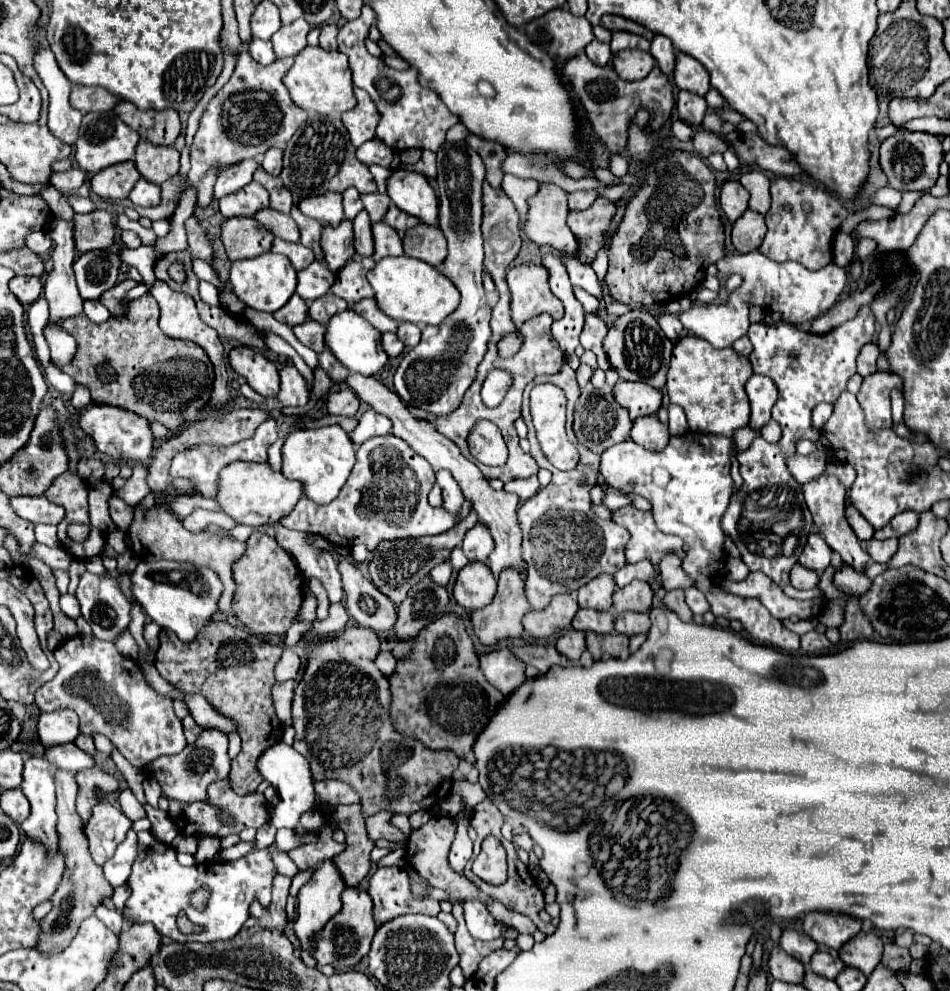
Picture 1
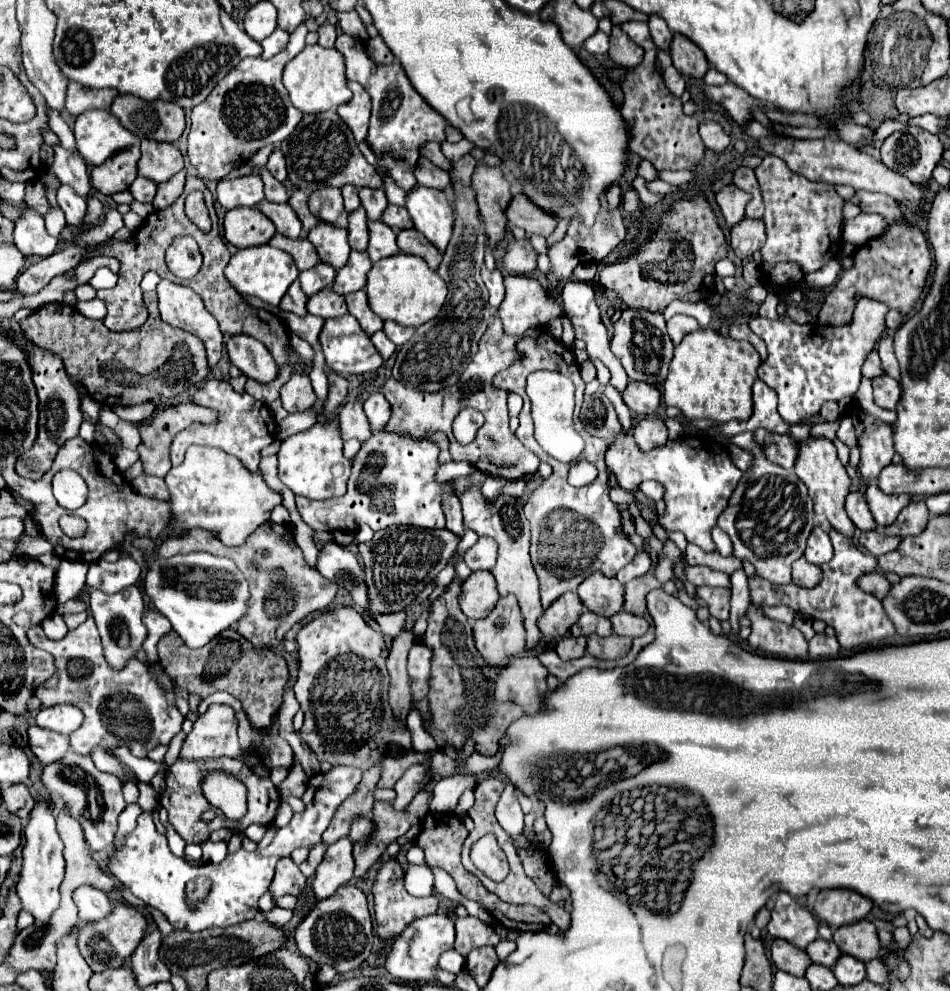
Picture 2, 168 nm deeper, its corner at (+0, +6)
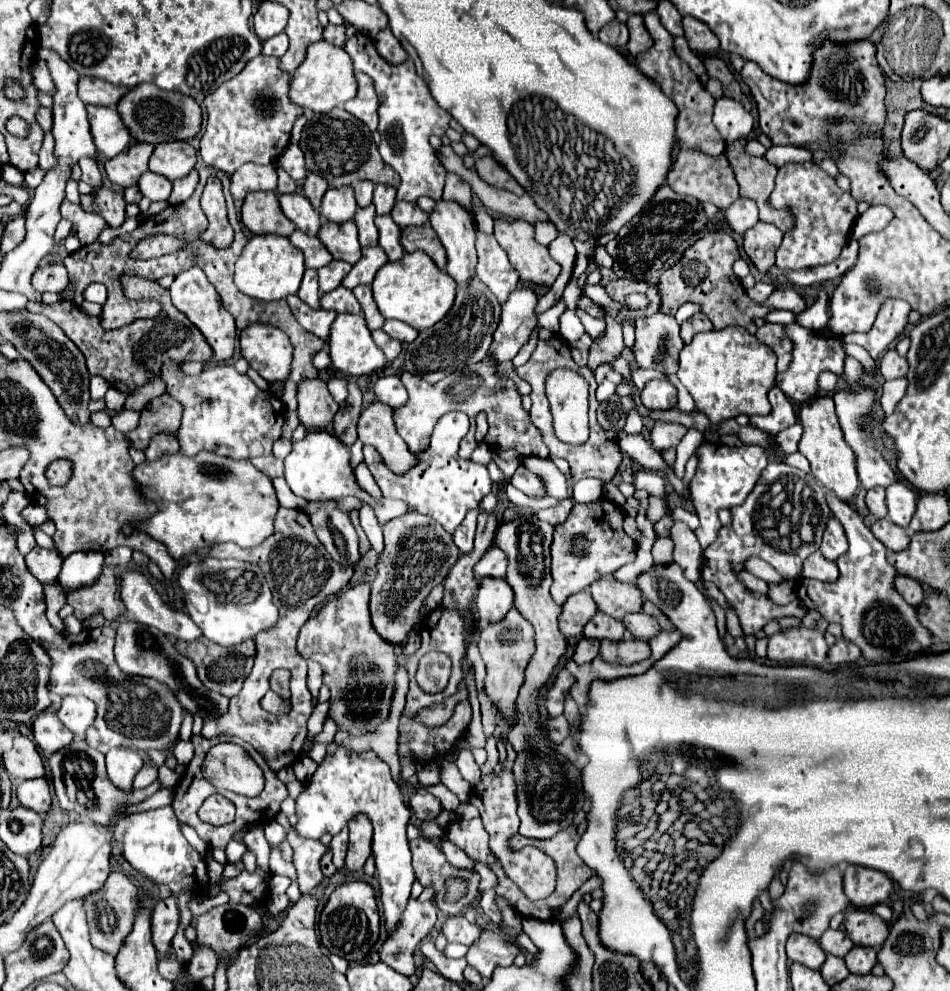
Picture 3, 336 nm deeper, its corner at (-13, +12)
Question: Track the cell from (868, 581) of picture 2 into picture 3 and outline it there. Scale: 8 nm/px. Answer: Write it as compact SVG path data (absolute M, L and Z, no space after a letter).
M897 576L895 588L911 606L919 608L923 604L923 586L917 580L911 580L907 576Z

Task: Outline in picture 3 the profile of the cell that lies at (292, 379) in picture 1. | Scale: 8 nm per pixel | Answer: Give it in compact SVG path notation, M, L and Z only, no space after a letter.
M319 378L303 380L299 384L299 422L307 430L323 430L333 422L333 416L339 410L339 404L327 390L327 384Z

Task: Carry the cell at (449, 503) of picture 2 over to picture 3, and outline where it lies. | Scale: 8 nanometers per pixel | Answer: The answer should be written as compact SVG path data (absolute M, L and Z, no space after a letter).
M469 512L463 524L455 532L455 544L461 554L469 554L473 550L473 538L475 538L475 522L477 522L477 512Z

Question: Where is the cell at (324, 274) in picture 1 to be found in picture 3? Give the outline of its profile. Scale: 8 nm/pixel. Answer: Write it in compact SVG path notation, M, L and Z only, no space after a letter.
M333 260L331 264L319 268L319 286L321 292L331 292L337 286L341 286L341 280L349 274L351 264L341 262L341 260Z

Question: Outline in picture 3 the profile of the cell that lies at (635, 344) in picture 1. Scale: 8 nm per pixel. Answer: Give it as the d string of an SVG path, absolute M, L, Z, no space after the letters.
M663 312L635 322L635 362L645 370L675 374L679 370L679 352L685 346L679 336L679 324Z

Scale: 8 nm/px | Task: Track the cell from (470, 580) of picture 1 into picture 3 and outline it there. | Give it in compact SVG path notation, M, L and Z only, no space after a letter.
M485 578L477 594L477 614L485 622L501 622L513 608L511 586L499 578Z

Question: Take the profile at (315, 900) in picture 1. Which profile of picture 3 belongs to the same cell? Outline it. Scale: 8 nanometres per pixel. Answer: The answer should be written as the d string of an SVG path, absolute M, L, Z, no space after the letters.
M357 814L347 824L349 828L349 852L347 852L347 870L357 872L363 868L365 860L371 856L371 838L373 826L365 814Z

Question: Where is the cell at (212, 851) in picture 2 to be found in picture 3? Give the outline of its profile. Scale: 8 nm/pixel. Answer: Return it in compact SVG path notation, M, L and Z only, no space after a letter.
M231 840L229 846L227 846L227 850L225 850L225 852L227 852L227 860L229 860L229 862L239 862L241 856L245 854L245 850L247 850L245 844L241 844L241 842L237 842L237 840Z

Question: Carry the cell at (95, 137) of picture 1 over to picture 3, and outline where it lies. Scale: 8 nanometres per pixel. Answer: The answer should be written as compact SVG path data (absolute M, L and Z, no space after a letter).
M87 106L87 114L97 152L101 156L113 158L129 146L131 134L123 126L115 106Z

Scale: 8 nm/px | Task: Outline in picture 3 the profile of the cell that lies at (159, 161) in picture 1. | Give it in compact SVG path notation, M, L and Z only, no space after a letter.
M165 142L157 144L151 160L149 170L161 174L169 180L185 178L197 162L197 152L189 142Z

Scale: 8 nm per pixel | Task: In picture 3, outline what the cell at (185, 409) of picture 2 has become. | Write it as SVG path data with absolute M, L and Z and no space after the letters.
M161 394L153 398L143 410L139 426L125 434L127 442L135 450L145 450L151 436L157 432L175 432L179 430L183 408L179 402L169 398L169 394Z

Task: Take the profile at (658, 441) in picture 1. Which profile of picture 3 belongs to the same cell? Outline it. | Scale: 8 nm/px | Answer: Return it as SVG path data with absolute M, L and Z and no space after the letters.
M657 422L651 430L651 442L653 442L653 448L657 452L663 452L663 450L669 450L669 448L675 448L681 438L685 436L687 428L681 426L681 424L669 424L669 422Z

